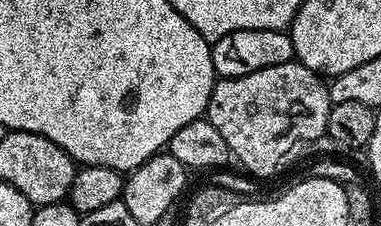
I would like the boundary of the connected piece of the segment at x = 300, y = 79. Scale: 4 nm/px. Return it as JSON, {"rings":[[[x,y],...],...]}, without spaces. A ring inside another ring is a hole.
{"rings":[[[293,58],[282,62],[282,66],[266,66],[266,70],[254,70],[254,74],[246,74],[242,78],[220,78],[217,79],[214,90],[210,94],[210,102],[208,103],[208,111],[206,119],[213,124],[218,130],[218,134],[222,134],[222,139],[226,141],[226,146],[232,152],[232,160],[240,163],[245,173],[249,177],[256,176],[272,176],[280,168],[280,163],[291,154],[295,148],[299,149],[307,140],[313,140],[319,136],[325,135],[328,131],[328,119],[330,118],[330,110],[332,109],[332,99],[328,93],[328,84],[314,70],[310,70],[306,66],[302,66],[300,61]]]}

